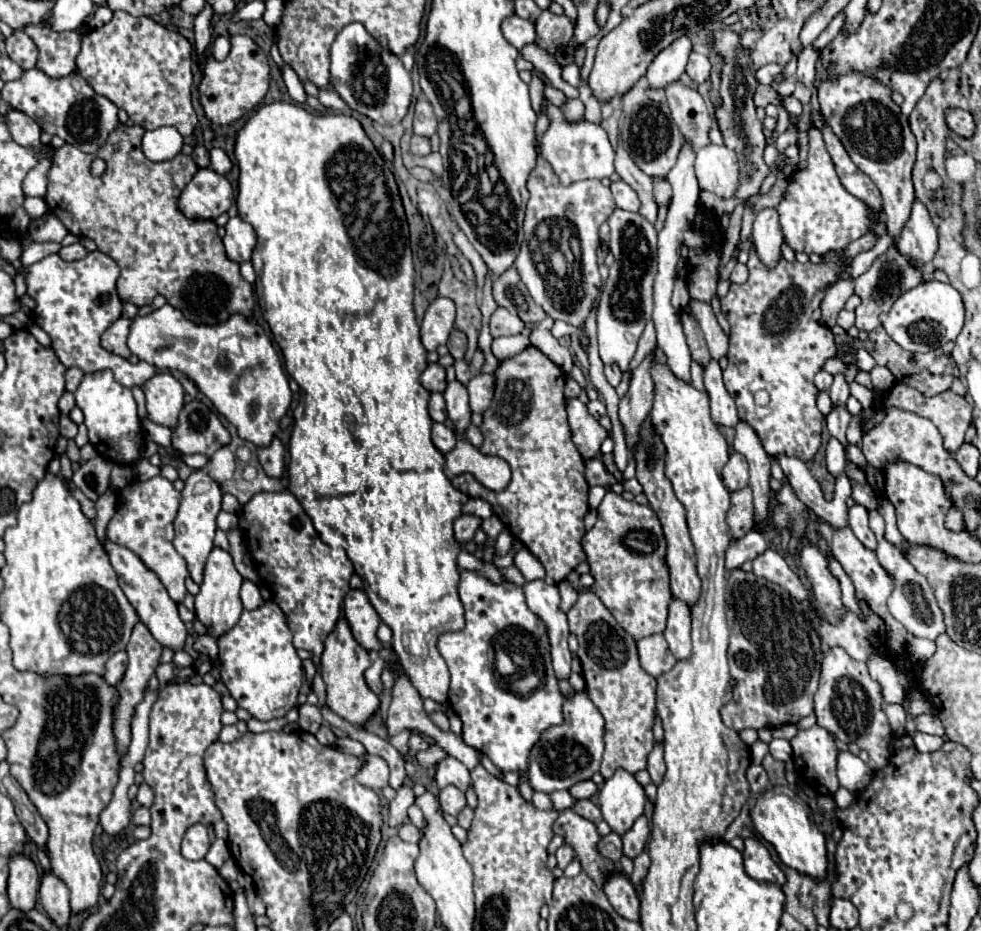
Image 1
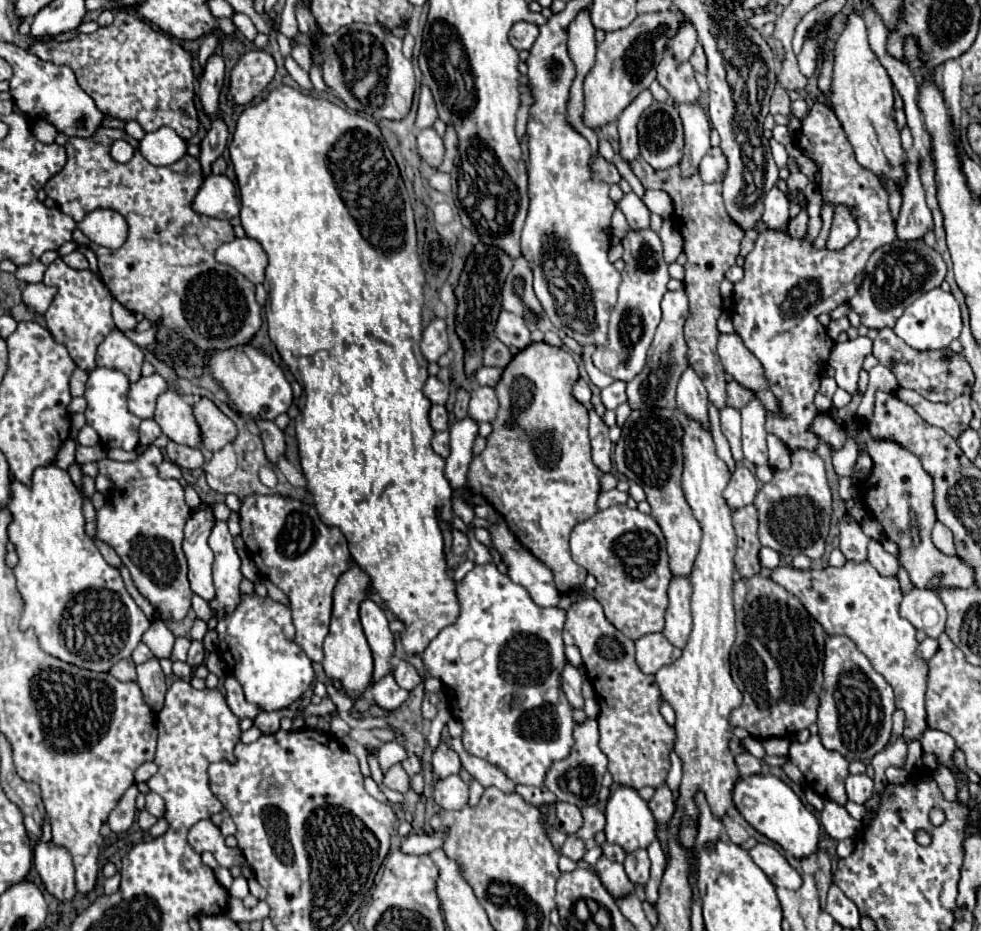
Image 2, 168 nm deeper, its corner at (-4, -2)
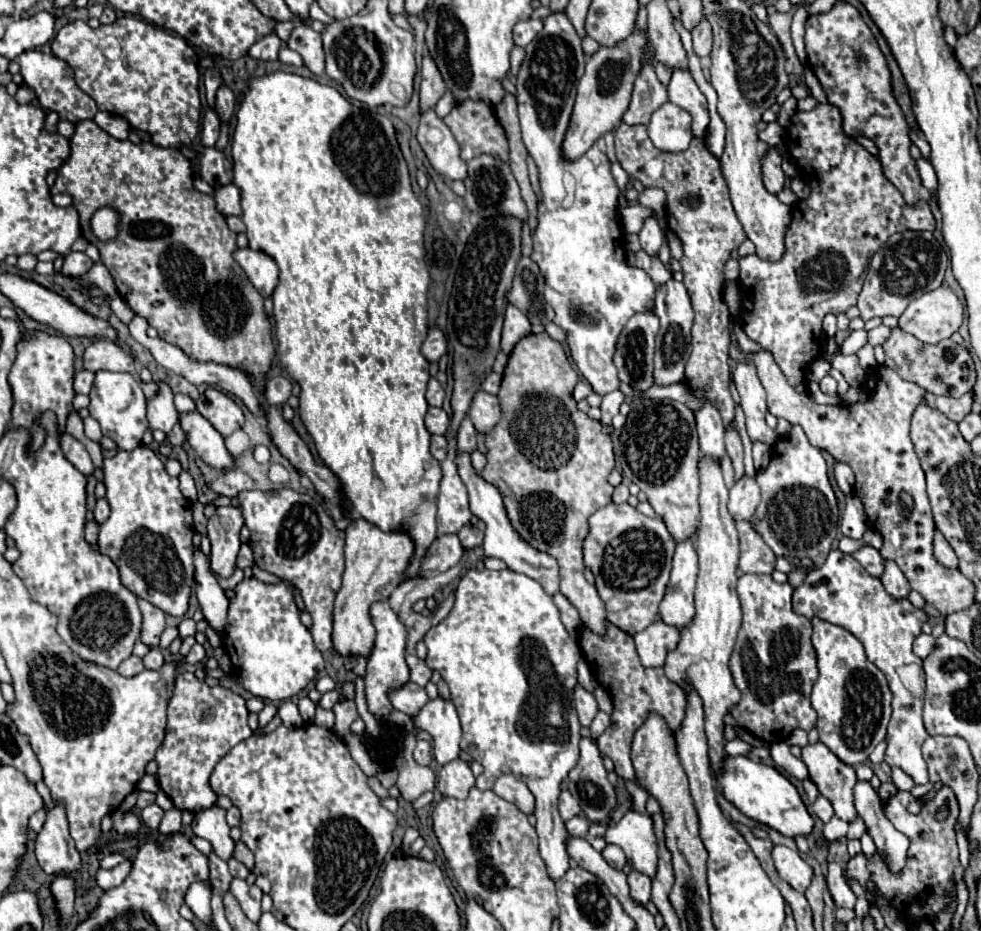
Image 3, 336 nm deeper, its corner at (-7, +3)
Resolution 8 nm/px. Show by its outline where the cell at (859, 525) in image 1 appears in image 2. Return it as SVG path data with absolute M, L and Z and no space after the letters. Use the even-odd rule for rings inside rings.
M877 540L869 542L869 562L875 566L875 570L881 576L897 576L897 570L899 570L897 558L893 554L885 552L881 542L877 542Z

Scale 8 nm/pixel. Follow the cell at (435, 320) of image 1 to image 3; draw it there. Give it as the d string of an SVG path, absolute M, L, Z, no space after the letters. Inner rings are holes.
M432 327L428 331L428 337L422 345L422 353L428 361L438 361L446 353L446 337L438 327Z

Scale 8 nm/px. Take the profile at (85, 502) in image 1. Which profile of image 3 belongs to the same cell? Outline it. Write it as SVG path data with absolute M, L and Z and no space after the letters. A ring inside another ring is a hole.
M138 599L138 605L140 605L140 611L144 615L144 623L142 623L142 635L140 635L140 641L150 645L152 649L158 647L158 641L160 641L160 633L164 631L166 627L166 621L164 621L164 613L160 609L156 609L154 605L150 605L148 601L144 599Z

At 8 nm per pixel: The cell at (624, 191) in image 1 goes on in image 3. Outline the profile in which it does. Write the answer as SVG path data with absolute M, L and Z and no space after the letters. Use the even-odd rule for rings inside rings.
M654 215L644 219L644 225L642 225L638 237L640 237L640 245L642 245L644 251L648 251L650 255L658 253L658 249L662 245L662 231L660 231L658 221L656 221Z

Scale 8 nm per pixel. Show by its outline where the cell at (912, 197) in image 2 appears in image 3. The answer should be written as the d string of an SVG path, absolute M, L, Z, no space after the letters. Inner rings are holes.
M838 1L828 13L808 17L806 53L814 75L828 95L828 101L842 111L846 135L866 135L872 139L880 149L884 175L894 183L910 207L916 205L920 201L918 191L922 181L916 169L916 161L910 155L912 141L908 137L908 123L892 95L886 59L880 53L878 43L868 25L862 21L860 13L850 3Z

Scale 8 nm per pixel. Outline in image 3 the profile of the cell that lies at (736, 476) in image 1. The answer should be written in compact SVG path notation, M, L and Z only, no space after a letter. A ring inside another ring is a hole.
M740 477L734 487L730 489L730 501L728 501L728 511L730 515L740 521L740 519L750 519L754 515L754 509L760 503L760 487L754 477Z

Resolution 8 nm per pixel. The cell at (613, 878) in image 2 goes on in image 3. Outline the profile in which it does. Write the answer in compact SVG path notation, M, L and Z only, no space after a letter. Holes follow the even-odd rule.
M606 845L606 849L602 851L602 857L606 859L608 865L612 865L612 867L618 869L618 871L622 871L624 865L626 865L626 855L624 855L624 853L620 851L620 847L616 847L616 845Z

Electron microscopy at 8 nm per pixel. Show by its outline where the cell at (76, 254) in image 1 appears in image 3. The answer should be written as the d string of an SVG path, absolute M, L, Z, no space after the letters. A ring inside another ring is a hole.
M68 253L62 265L64 275L84 275L92 267L92 261L86 253Z

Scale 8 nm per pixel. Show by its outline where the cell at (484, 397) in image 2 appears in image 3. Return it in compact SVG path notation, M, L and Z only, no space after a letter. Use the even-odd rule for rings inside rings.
M476 391L470 411L468 411L476 431L488 433L500 419L500 401L496 395L486 391Z

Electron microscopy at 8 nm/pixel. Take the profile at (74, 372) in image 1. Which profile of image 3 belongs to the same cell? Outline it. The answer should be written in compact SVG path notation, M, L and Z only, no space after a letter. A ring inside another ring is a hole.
M82 369L82 371L76 373L76 377L74 377L74 391L88 395L90 389L92 389L92 383L94 383L94 373L88 371L88 369Z

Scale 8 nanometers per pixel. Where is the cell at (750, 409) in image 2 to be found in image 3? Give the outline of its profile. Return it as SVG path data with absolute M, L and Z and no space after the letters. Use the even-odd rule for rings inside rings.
M738 363L734 369L734 383L740 393L740 405L746 415L746 431L750 441L774 445L778 435L766 425L766 391L750 363Z

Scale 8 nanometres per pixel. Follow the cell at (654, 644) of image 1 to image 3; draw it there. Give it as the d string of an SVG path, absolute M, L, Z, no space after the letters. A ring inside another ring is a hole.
M658 621L634 635L638 657L644 667L662 667L666 655L678 647L680 631Z

